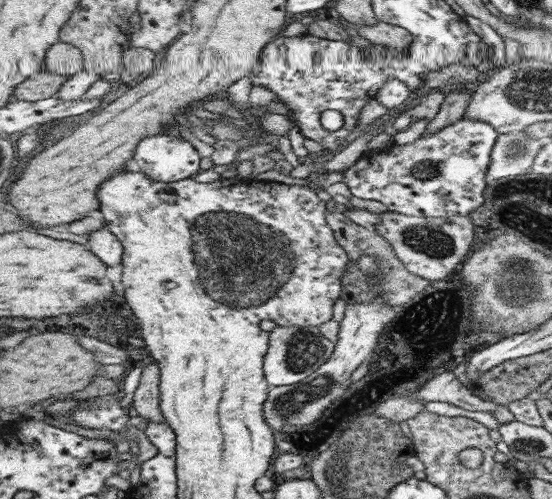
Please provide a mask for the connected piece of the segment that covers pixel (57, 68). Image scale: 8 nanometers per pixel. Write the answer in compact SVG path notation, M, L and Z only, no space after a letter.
M60 41L47 53L45 69L50 73L71 78L86 69L83 52L75 45Z

